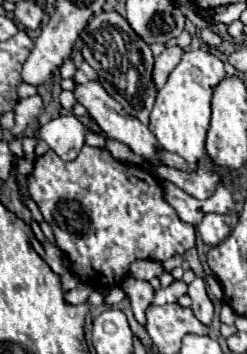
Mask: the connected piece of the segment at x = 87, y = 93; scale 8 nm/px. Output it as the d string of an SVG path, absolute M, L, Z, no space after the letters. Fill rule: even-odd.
M91 80L91 82L85 82L85 84L77 84L75 90L73 90L73 94L75 94L75 100L87 108L89 116L101 126L101 130L105 130L111 138L115 138L115 140L119 140L119 142L123 142L123 144L127 144L133 152L145 156L149 162L159 164L159 160L157 160L157 156L155 156L155 148L157 148L159 144L157 144L153 132L151 132L145 124L141 124L137 118L129 116L129 114L119 106L119 102L115 102L115 100L103 90L103 86L101 86L97 80Z

